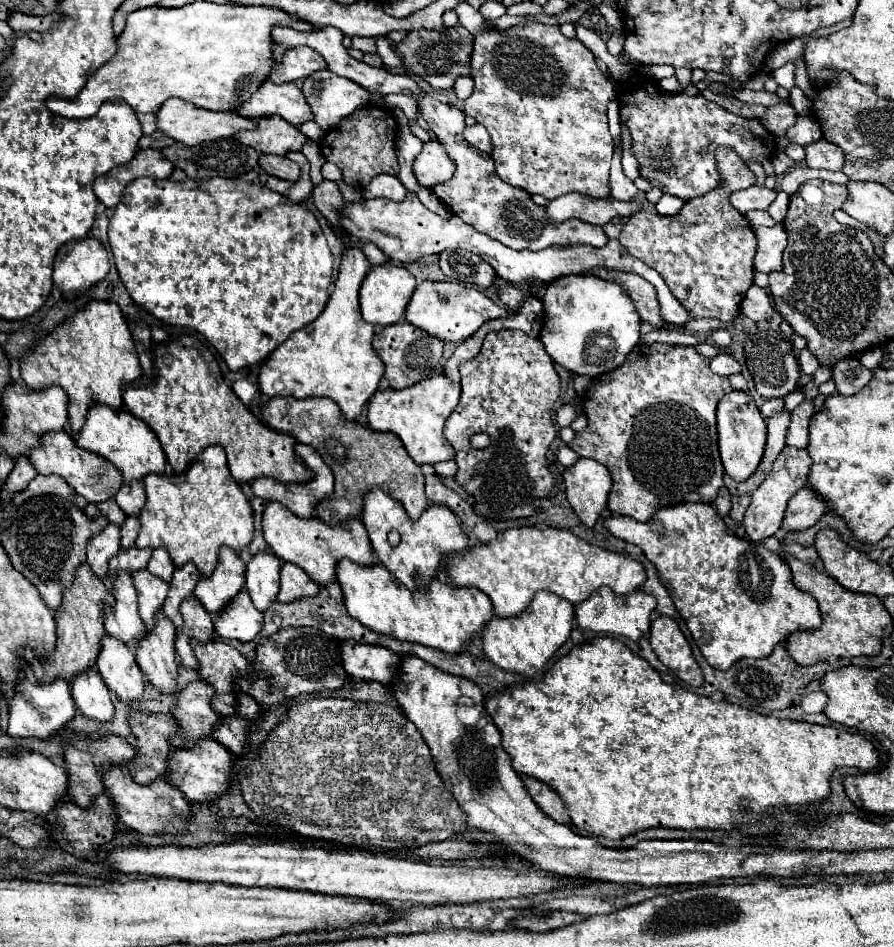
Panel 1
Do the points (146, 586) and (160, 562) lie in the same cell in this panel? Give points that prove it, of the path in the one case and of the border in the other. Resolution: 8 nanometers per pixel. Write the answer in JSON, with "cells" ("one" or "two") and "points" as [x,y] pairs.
{"cells":"two","points":[[147,569],[149,572],[151,572],[151,574],[158,576],[159,578],[161,578],[161,580],[163,580],[163,582],[166,582],[169,585]]}

